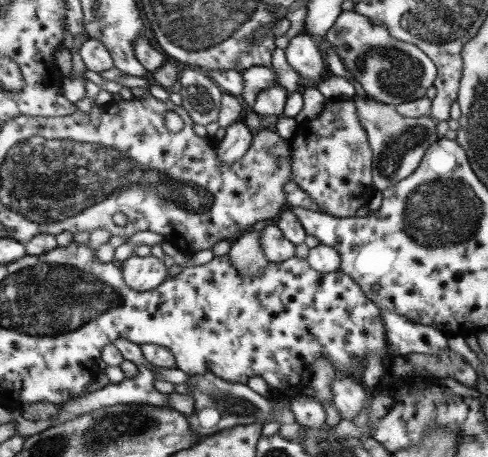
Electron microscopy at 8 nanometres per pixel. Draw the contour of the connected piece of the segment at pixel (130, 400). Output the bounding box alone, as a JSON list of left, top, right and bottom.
[52,364,171,424]

